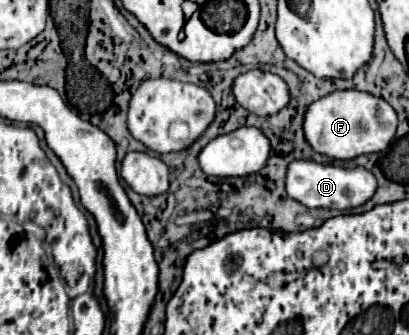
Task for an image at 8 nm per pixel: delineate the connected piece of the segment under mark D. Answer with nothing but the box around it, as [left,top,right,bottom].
[286,160,378,210]

